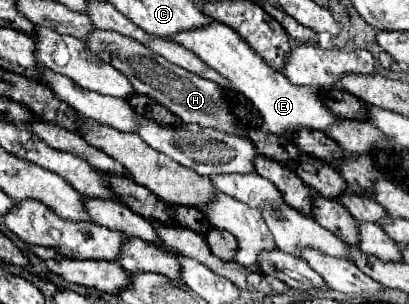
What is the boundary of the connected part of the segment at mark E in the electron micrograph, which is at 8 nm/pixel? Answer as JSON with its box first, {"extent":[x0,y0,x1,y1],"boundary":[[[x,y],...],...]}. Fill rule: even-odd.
{"extent":[171,21,337,135],"boundary":[[[211,21],[209,25],[191,31],[181,31],[171,41],[193,51],[211,69],[221,73],[231,83],[233,89],[243,93],[253,103],[253,107],[261,113],[263,129],[269,133],[289,135],[293,129],[301,129],[301,127],[325,131],[333,121],[337,121],[337,117],[329,113],[327,105],[321,101],[319,89],[297,87],[289,83],[289,79],[281,71],[275,71],[271,65],[267,65],[231,27],[223,23]]]}

